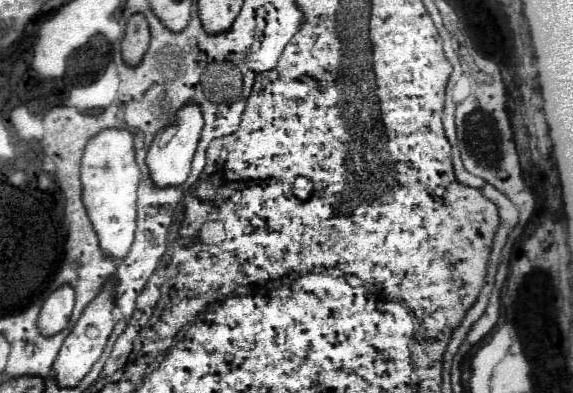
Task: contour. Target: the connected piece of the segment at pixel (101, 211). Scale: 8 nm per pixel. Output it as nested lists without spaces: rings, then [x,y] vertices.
[[[104,129],[86,143],[82,155],[82,167],[80,167],[82,203],[98,235],[100,249],[110,259],[124,259],[134,241],[136,187],[140,183],[140,169],[134,159],[132,141],[134,137],[126,129]]]

